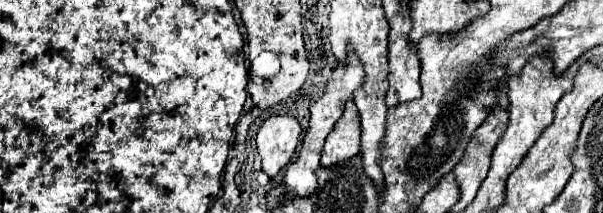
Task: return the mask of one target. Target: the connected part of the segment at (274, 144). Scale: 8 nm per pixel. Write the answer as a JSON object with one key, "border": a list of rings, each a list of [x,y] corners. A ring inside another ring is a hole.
{"border":[[[271,115],[257,133],[257,151],[263,161],[263,171],[273,179],[293,159],[299,145],[299,123],[289,115]]]}

